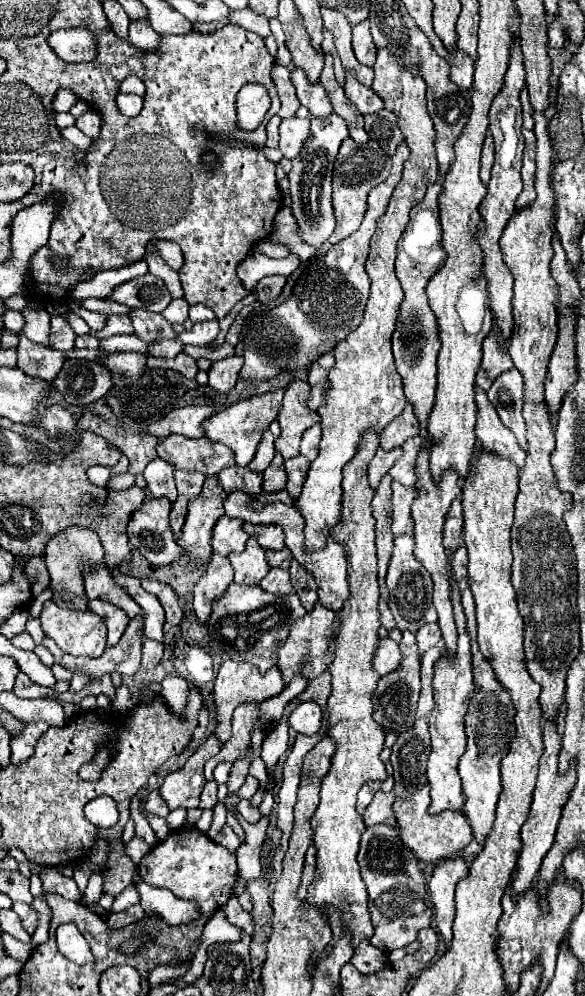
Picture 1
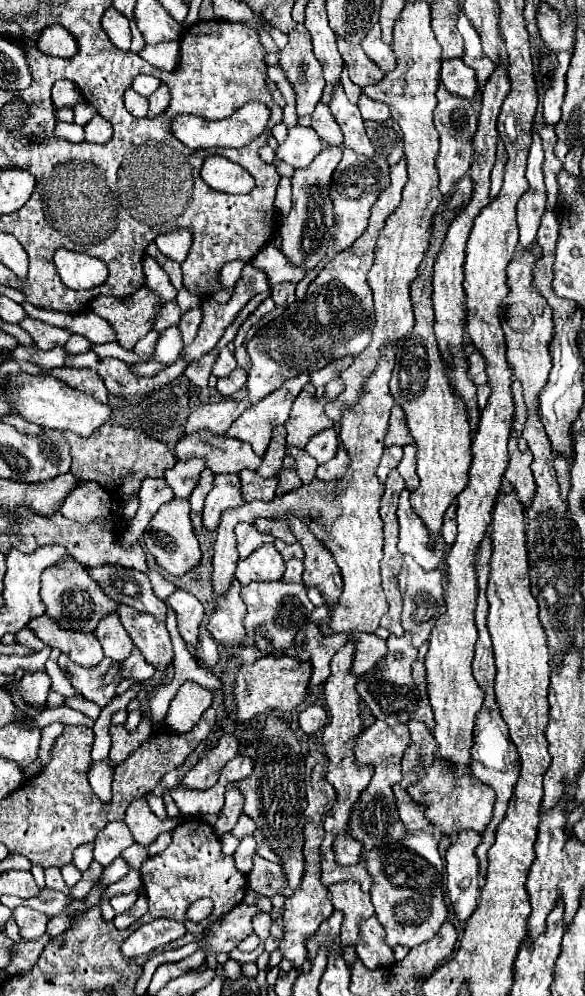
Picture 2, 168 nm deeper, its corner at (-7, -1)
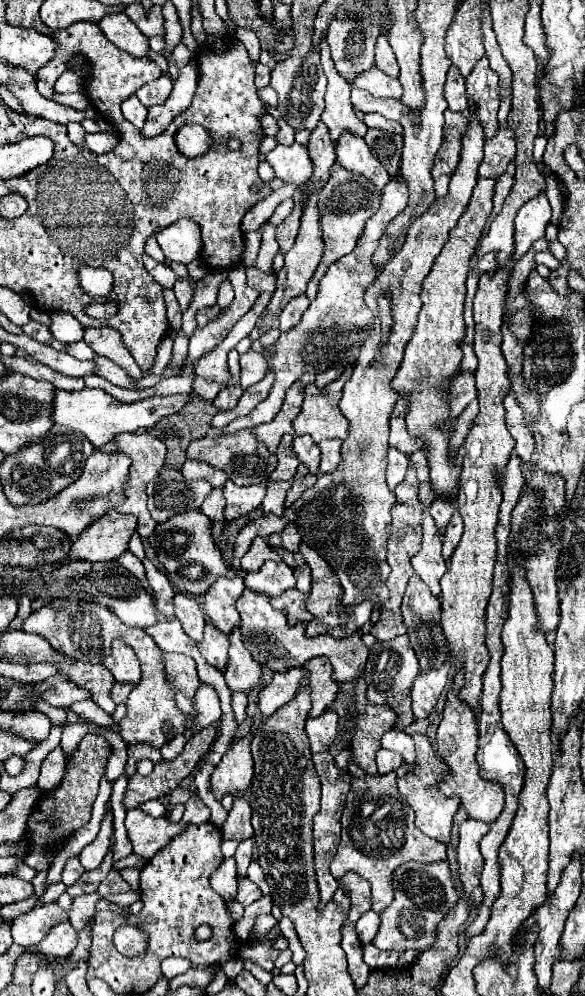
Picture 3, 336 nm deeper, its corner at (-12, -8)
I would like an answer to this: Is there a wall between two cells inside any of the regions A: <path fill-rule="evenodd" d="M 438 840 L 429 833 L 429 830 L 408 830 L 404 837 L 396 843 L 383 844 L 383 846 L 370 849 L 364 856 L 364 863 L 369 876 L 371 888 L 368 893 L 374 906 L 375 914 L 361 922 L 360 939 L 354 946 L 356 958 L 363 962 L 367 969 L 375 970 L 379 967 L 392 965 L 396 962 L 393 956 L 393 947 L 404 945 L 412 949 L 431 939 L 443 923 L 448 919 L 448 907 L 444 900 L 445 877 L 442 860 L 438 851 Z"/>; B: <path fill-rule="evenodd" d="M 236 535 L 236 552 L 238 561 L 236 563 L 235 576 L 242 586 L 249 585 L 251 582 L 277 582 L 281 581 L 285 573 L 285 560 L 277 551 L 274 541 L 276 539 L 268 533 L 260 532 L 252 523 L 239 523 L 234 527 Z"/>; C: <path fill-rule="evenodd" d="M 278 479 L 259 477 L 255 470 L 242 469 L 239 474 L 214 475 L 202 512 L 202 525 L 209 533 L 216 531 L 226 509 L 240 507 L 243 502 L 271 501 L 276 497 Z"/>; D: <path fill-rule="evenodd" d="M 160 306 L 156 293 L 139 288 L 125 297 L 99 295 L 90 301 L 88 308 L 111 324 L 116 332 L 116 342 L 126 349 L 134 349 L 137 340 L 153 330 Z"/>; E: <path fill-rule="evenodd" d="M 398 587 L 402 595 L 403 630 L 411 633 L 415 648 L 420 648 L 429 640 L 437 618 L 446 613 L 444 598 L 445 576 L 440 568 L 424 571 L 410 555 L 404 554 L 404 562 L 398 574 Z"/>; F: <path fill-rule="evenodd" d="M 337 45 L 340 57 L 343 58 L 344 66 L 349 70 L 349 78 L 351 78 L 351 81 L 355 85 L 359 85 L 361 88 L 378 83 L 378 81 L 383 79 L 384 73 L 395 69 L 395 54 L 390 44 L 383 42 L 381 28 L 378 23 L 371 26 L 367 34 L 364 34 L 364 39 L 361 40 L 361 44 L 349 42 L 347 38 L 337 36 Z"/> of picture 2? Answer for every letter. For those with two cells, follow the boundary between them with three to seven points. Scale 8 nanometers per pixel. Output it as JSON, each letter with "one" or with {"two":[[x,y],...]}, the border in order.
{"A":{"two":[[375,914],[384,930],[383,940],[391,948]]},"B":{"two":[[273,543],[266,542],[255,548],[244,558],[238,560]]},"C":{"two":[[238,474],[241,497],[244,501]]},"D":"one","E":"one","F":{"two":[[361,44],[362,50],[384,72]]}}

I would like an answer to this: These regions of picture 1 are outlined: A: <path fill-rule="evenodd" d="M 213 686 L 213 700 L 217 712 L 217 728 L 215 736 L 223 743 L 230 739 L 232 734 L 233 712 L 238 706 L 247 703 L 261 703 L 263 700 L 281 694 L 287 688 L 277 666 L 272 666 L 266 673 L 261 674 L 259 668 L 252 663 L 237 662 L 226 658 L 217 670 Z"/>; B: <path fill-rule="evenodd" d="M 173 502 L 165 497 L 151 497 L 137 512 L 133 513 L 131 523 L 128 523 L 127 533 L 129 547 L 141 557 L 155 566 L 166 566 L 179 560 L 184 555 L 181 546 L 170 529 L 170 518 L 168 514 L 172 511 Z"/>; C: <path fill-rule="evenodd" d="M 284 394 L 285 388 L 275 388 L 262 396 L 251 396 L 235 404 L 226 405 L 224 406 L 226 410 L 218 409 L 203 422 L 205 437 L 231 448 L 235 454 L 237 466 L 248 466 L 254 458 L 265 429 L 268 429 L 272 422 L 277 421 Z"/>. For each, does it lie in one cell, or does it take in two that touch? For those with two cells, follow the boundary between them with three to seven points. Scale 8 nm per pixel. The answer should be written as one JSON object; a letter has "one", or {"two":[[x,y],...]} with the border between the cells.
{"A":"one","B":"one","C":"one"}

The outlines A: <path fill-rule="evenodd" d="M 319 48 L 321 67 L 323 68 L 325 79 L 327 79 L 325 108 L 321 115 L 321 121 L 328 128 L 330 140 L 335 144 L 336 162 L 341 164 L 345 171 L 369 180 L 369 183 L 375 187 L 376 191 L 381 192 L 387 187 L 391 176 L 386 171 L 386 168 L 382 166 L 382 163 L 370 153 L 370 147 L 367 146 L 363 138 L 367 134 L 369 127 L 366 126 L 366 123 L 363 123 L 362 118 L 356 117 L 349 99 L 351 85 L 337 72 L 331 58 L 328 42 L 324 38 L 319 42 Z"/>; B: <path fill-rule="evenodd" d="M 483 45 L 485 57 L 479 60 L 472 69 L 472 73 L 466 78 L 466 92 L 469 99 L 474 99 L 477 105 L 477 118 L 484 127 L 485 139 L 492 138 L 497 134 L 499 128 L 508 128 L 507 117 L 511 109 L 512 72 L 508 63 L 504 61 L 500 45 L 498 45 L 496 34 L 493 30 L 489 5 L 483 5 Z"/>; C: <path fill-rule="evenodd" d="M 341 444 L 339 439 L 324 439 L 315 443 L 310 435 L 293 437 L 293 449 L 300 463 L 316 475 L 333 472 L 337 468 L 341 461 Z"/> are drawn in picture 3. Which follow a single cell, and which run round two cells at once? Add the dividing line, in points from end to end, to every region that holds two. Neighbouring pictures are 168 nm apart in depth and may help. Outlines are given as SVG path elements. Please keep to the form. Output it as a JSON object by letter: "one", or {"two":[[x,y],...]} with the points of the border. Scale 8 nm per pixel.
{"A":{"two":[[362,137],[346,131],[337,140],[336,145]]},"B":{"two":[[485,56],[488,67],[498,80],[500,96],[496,116],[501,126]]},"C":{"two":[[318,443],[317,446],[320,451],[319,471]]}}

